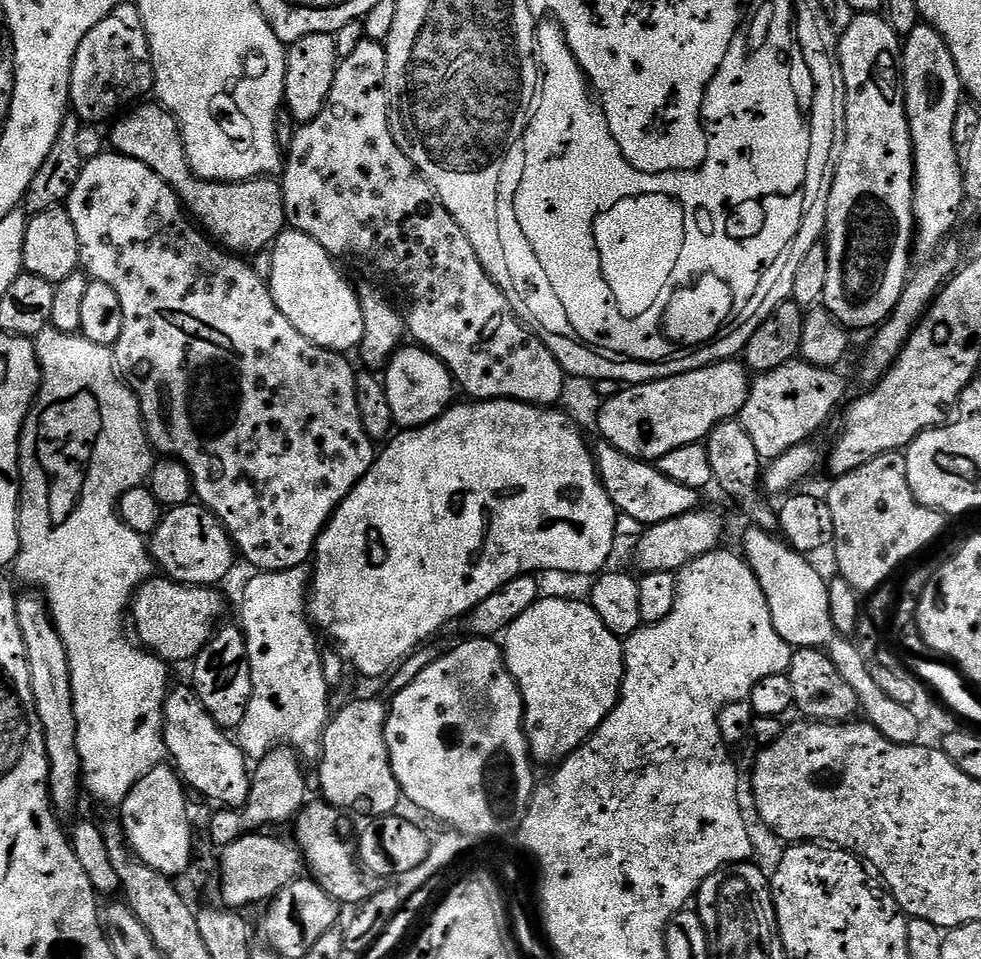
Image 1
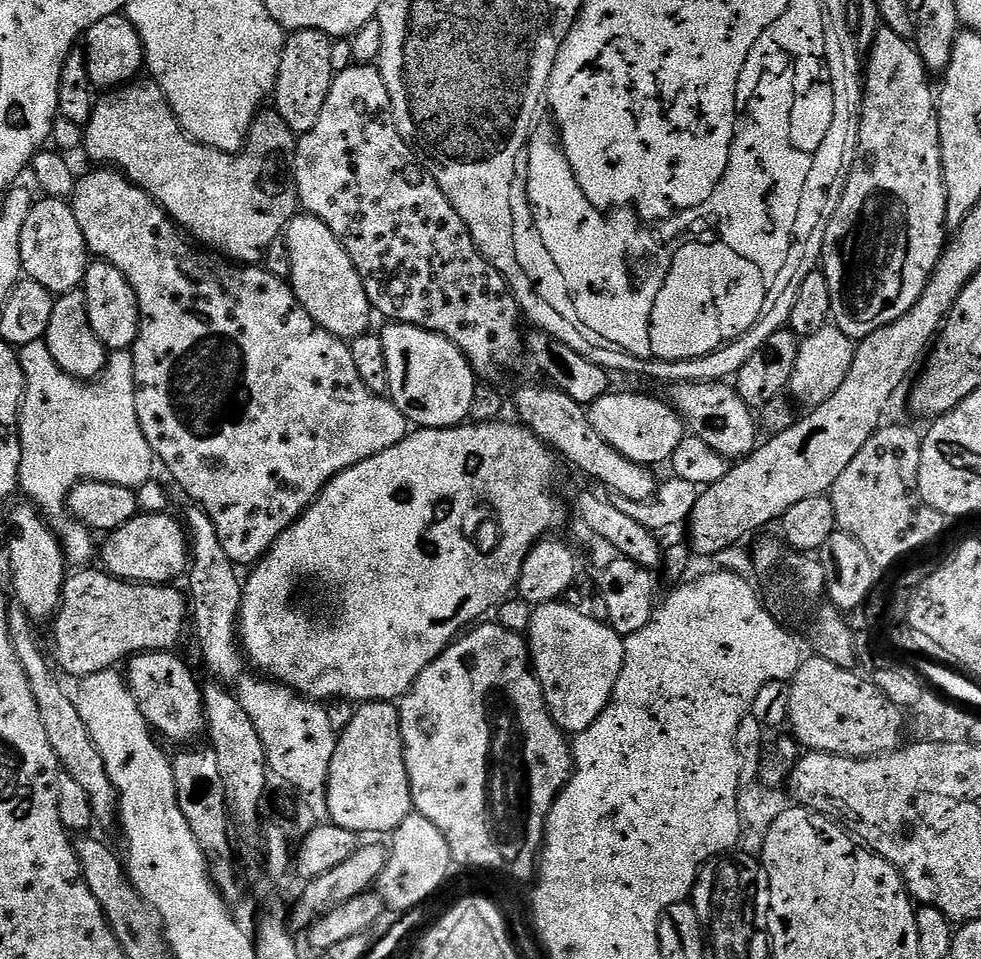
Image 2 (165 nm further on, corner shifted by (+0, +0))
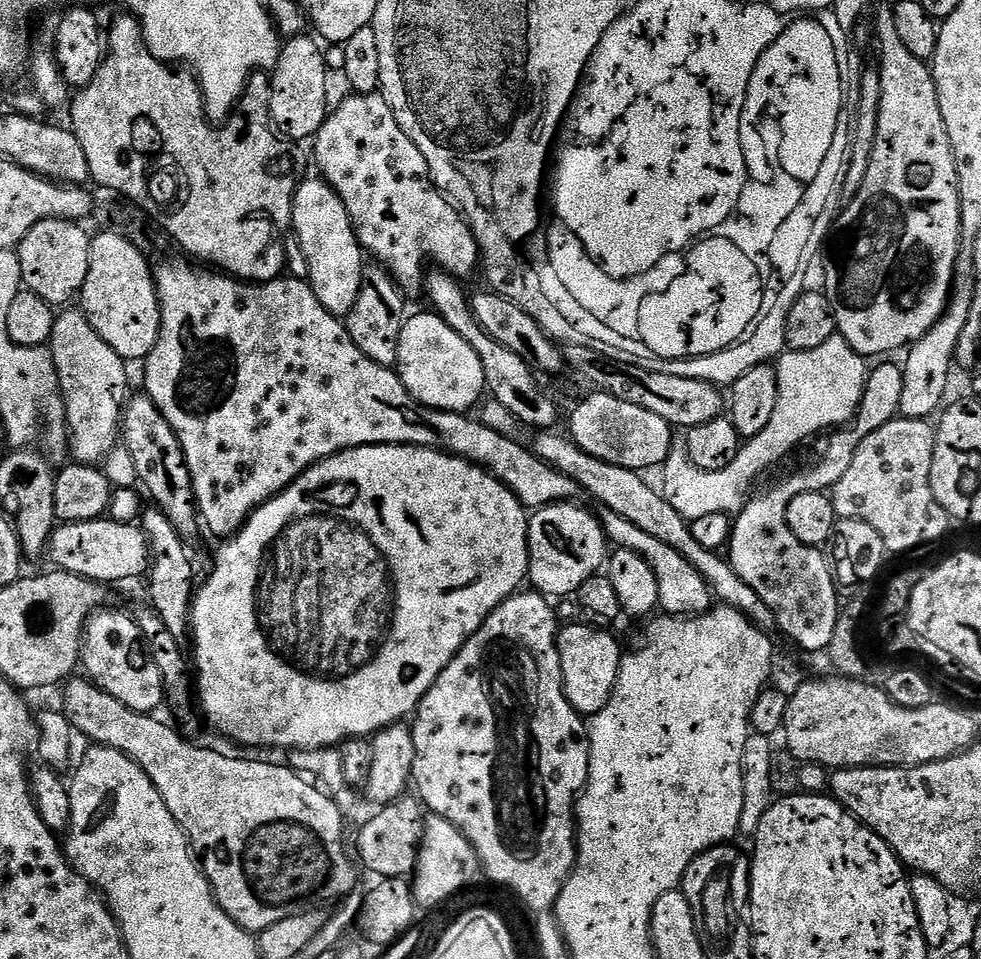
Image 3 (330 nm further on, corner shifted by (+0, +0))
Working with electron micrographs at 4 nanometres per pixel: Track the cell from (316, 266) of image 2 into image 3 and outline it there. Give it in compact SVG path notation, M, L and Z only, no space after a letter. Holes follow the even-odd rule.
M323 178L301 179L296 185L292 203L291 231L302 242L308 267L307 281L311 284L318 302L330 310L330 314L347 317L358 302L360 287L364 281L366 253L360 247L352 219L342 198Z

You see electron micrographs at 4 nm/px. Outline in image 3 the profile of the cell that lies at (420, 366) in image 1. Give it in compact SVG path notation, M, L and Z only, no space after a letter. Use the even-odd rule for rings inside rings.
M435 311L420 312L417 316L409 315L402 326L402 334L398 342L398 358L395 371L400 373L400 380L410 390L410 394L419 404L425 408L437 408L443 412L467 413L480 400L480 395L485 395L484 371L482 370L482 358L462 342L458 334Z

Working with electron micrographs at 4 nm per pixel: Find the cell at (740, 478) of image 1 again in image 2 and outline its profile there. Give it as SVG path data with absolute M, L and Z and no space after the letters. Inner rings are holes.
M702 380L699 382L676 382L666 393L666 399L676 413L680 422L691 435L702 438L713 450L718 450L729 462L744 459L758 446L758 420L753 409L741 396L736 393L735 387L728 382Z

